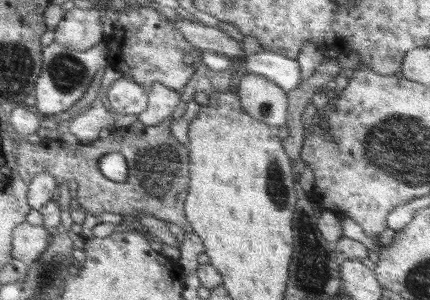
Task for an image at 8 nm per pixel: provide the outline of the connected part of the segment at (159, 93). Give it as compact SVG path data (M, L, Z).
M153 83L149 92L149 106L145 111L139 113L138 121L147 126L161 126L163 122L170 121L175 117L182 107L181 91L165 86L163 83Z

